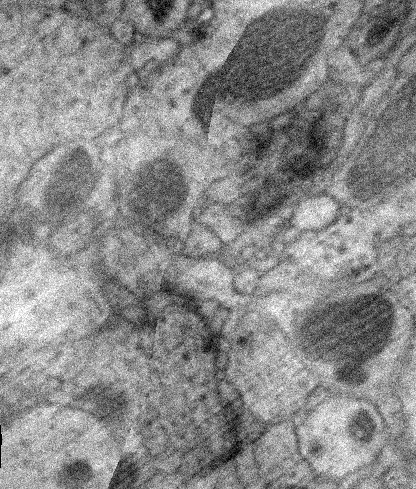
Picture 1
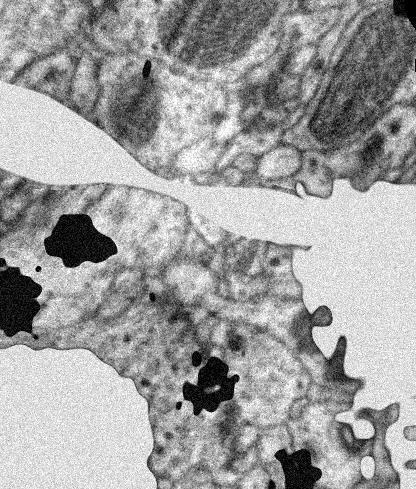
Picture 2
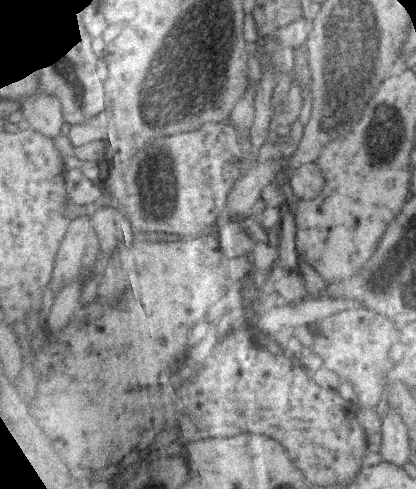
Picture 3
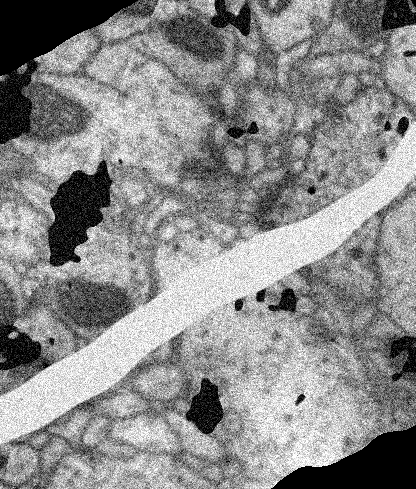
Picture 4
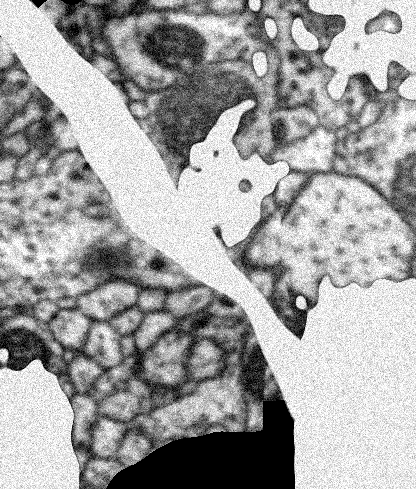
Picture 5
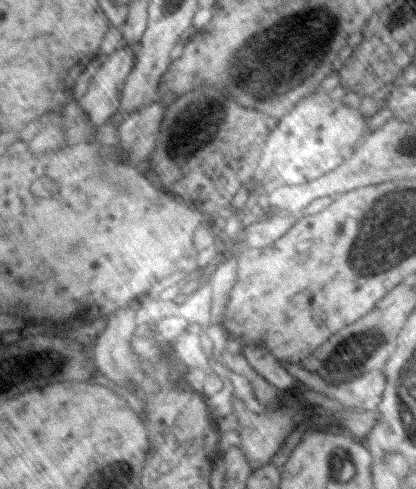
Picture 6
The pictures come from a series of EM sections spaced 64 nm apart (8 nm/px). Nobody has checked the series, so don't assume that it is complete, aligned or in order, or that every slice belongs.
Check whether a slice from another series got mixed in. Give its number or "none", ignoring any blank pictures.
5

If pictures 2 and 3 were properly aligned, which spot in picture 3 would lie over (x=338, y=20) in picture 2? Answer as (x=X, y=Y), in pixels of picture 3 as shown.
(x=295, y=33)

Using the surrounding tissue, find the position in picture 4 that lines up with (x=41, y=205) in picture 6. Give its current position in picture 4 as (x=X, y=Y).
(x=248, y=418)

